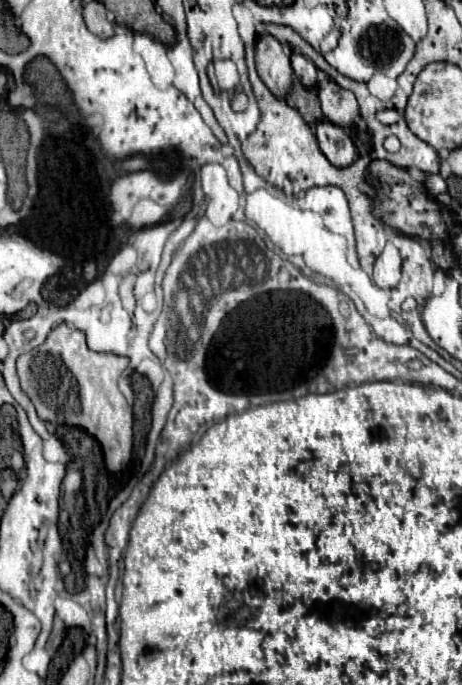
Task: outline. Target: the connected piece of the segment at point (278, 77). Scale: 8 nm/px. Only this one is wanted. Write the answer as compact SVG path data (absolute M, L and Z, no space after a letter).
M259 35L255 41L255 65L261 81L277 97L285 97L293 83L289 55L273 35Z

